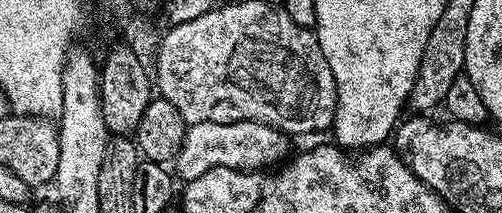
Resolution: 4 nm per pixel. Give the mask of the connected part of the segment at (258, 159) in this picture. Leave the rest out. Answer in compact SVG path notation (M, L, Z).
M252 120L197 122L186 129L184 141L181 142L180 150L173 161L173 172L180 181L186 182L193 178L201 178L205 170L213 170L217 166L263 170L266 164L288 155L287 140L288 137L279 129Z

